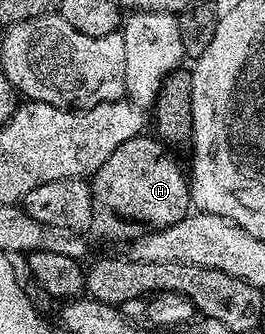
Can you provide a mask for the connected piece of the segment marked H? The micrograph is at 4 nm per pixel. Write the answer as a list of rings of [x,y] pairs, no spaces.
[[[142,135],[127,139],[99,167],[91,177],[93,191],[93,225],[109,241],[132,242],[133,238],[141,237],[153,229],[171,227],[171,223],[179,223],[191,212],[191,198],[189,195],[190,178],[181,170],[177,157],[166,142],[153,135]]]

